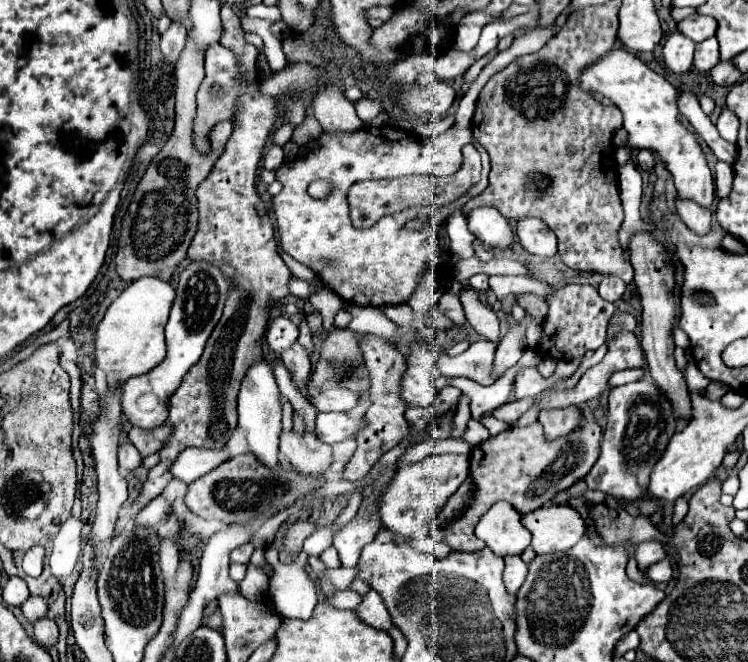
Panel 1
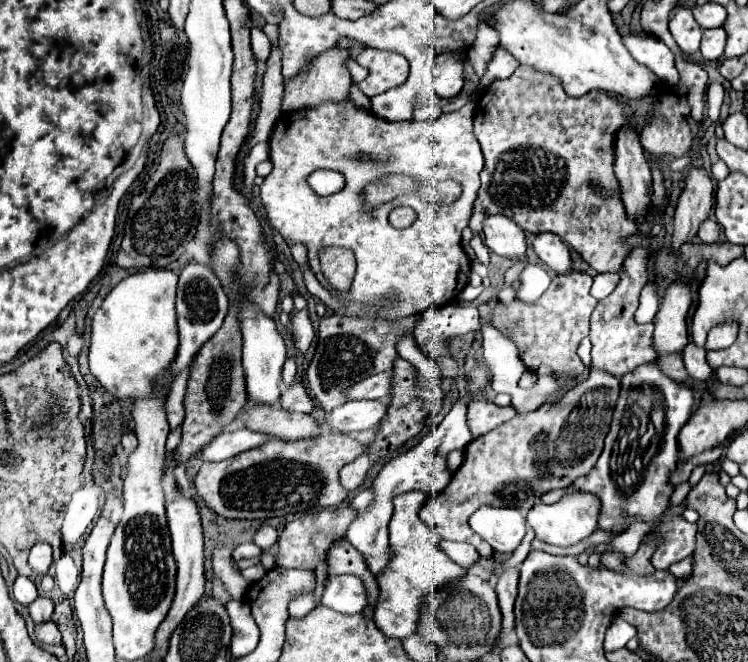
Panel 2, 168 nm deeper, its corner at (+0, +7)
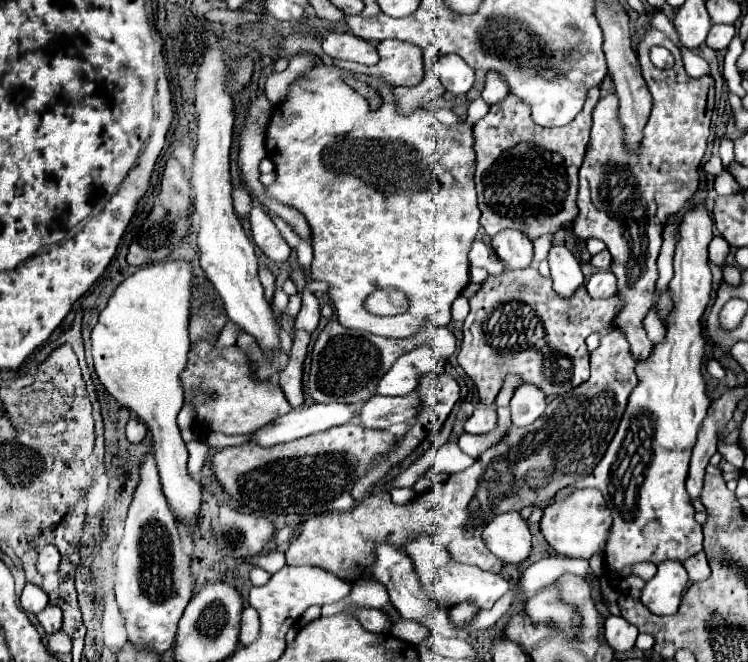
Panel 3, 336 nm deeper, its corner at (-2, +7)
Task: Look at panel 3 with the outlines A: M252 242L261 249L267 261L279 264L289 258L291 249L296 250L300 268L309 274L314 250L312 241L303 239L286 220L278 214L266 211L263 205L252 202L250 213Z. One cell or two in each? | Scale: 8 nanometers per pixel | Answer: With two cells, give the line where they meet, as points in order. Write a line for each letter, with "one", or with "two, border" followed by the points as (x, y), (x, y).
A: two, border (269, 212), (267, 214), (270, 220), (291, 248)

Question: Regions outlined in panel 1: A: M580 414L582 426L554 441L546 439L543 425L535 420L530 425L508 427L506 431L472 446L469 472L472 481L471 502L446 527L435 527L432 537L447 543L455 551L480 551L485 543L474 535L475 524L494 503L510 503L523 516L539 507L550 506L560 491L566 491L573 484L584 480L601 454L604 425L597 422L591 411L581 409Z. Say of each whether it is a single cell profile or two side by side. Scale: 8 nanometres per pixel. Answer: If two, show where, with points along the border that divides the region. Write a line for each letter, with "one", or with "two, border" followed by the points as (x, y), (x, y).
A: one

